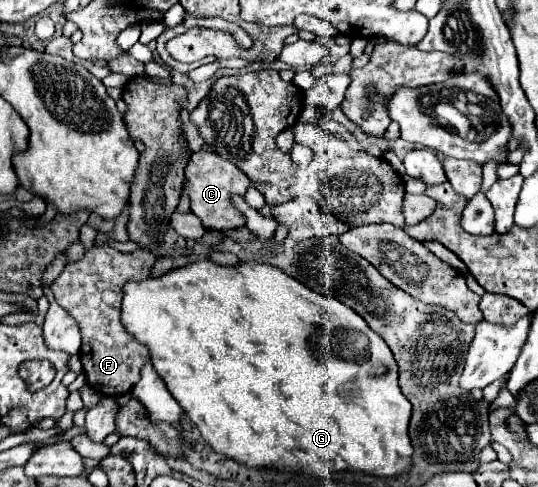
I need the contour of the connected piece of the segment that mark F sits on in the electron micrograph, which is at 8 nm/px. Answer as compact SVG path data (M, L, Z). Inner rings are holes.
M92 247L78 263L64 267L60 277L52 283L56 303L66 309L82 329L80 359L88 383L102 395L120 397L128 393L140 379L140 369L148 359L148 347L138 343L120 321L122 287L128 279L144 281L150 277L156 257L138 249L134 253L120 253L112 247Z

